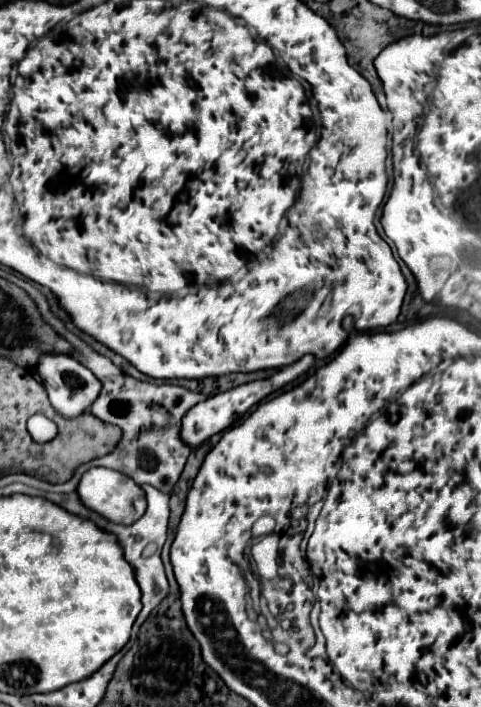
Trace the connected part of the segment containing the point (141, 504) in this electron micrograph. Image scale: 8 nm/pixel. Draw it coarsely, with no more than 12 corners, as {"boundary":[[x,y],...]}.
{"boundary":[[92,467],[78,497],[112,523],[132,525],[146,497],[130,477]]}

